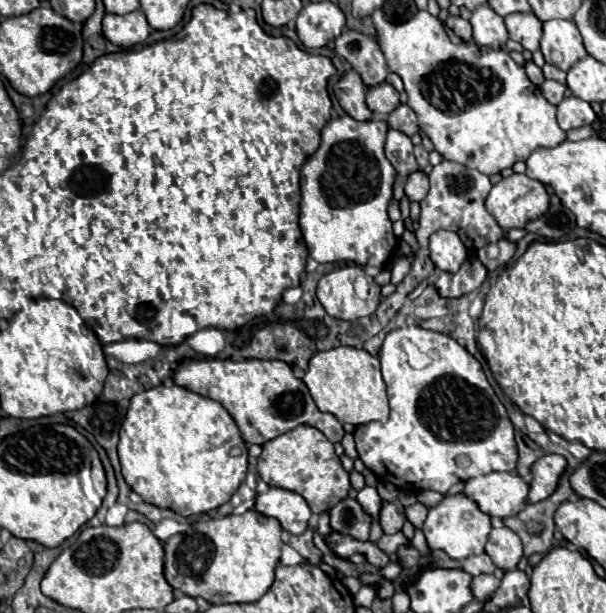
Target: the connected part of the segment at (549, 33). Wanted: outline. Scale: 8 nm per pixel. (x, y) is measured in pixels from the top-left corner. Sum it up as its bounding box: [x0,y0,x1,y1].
[540,20,588,72]

